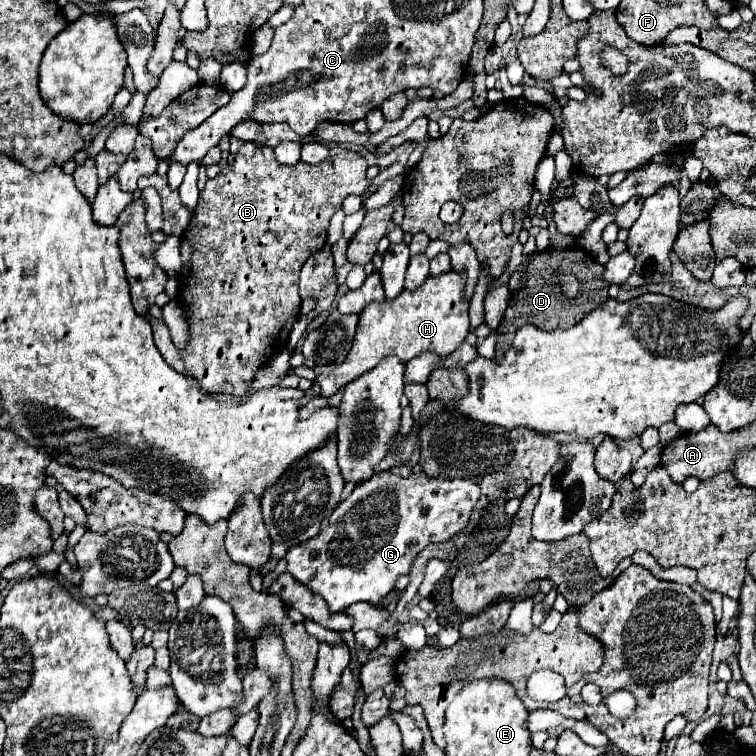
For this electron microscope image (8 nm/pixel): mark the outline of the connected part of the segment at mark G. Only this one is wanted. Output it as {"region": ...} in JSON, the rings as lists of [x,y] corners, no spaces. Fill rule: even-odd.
{"region":[[[390,471],[374,473],[366,483],[356,485],[356,489],[338,503],[332,521],[322,527],[314,539],[288,549],[284,557],[288,563],[286,571],[314,595],[320,595],[328,603],[330,613],[342,613],[352,603],[361,601],[376,605],[394,589],[398,575],[410,571],[414,557],[428,543],[448,541],[464,529],[478,497],[480,487],[468,479],[430,479],[424,473],[402,479]]]}

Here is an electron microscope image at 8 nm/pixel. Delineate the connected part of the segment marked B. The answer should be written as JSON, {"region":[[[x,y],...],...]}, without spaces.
{"region":[[[244,143],[232,165],[226,165],[218,177],[208,179],[200,193],[194,215],[182,233],[182,287],[178,301],[188,323],[188,345],[180,357],[192,377],[208,393],[244,395],[254,383],[254,375],[278,351],[286,349],[292,325],[300,317],[298,271],[302,263],[326,245],[326,231],[332,215],[342,207],[348,195],[364,195],[372,181],[366,177],[366,159],[350,149],[332,147],[326,161],[318,165],[296,163],[282,165],[268,145]]]}

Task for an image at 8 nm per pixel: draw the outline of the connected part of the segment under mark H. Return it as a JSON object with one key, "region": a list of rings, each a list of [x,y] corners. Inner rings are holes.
{"region":[[[448,271],[446,275],[428,277],[418,289],[402,291],[396,299],[384,299],[382,303],[368,303],[360,313],[356,337],[346,361],[328,375],[318,375],[320,395],[330,397],[346,383],[354,381],[362,373],[374,369],[382,357],[396,355],[404,363],[422,351],[434,351],[442,357],[450,355],[468,335],[470,303],[464,299],[464,271]]]}

